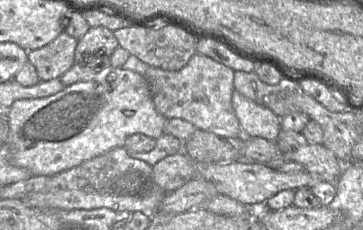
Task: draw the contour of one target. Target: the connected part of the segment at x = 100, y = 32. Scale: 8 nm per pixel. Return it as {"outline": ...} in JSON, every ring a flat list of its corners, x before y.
{"outline":[[105,27,90,28,78,40,74,53,74,65,88,66,89,62,93,62,93,59,98,56,110,57,118,46,118,41,111,30]]}

